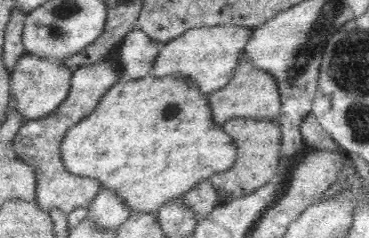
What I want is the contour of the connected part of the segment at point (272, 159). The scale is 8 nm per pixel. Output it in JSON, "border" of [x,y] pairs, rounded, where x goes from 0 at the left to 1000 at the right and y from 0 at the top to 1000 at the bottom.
{"border":[[[626,496],[615,513],[607,513],[599,534],[631,584],[642,618],[642,664],[621,714],[580,731],[566,748],[577,790],[588,803],[591,861],[680,815],[686,798],[696,798],[696,790],[707,790],[707,782],[718,782],[718,773],[734,765],[751,739],[764,626],[764,555],[756,500],[734,513],[715,496]]]}

